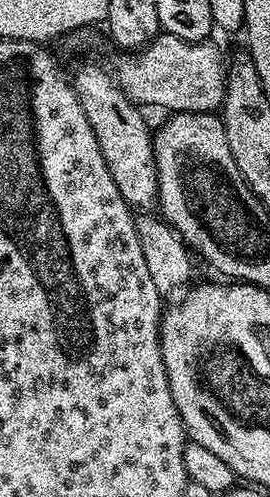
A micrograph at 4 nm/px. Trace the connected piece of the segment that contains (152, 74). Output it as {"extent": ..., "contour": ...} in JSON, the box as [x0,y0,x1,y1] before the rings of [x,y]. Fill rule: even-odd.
{"extent":[114,32,228,114],"contour":[[[163,32],[142,50],[124,56],[114,66],[114,77],[120,89],[141,108],[161,106],[164,112],[182,114],[210,114],[224,104],[228,67],[215,41],[187,42]]]}

